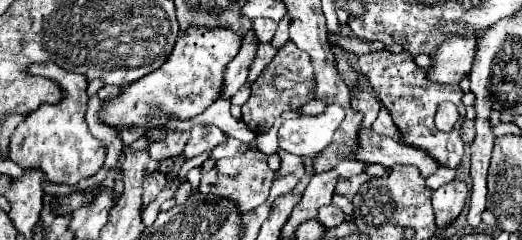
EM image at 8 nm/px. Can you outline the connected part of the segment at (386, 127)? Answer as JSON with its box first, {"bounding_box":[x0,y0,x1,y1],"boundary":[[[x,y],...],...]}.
{"bounding_box":[371,107,403,145],"boundary":[[[383,107],[381,109],[381,113],[379,113],[379,117],[377,117],[377,121],[373,123],[373,127],[371,127],[377,135],[385,135],[385,137],[391,137],[391,139],[395,139],[397,143],[401,143],[403,145],[403,137],[401,137],[401,131],[397,129],[397,125],[393,123],[393,119],[391,119],[391,115],[389,115],[389,111]]]}

